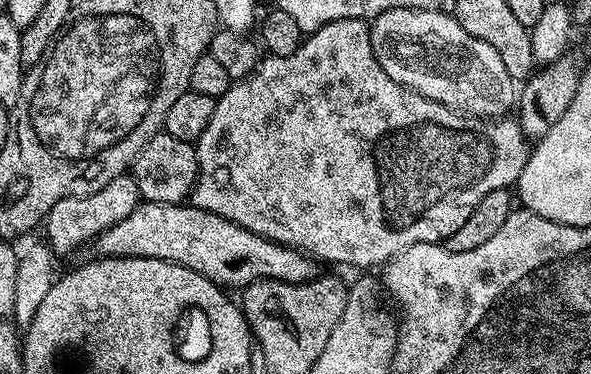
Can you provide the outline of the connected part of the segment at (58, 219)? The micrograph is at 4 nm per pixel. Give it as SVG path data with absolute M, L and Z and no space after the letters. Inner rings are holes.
M123 175L112 179L100 191L90 193L87 197L65 197L60 199L52 207L50 216L44 222L44 233L48 238L51 250L55 254L70 253L73 249L81 247L85 241L93 242L102 236L102 233L108 231L120 223L140 204L138 188L134 182L133 176Z

